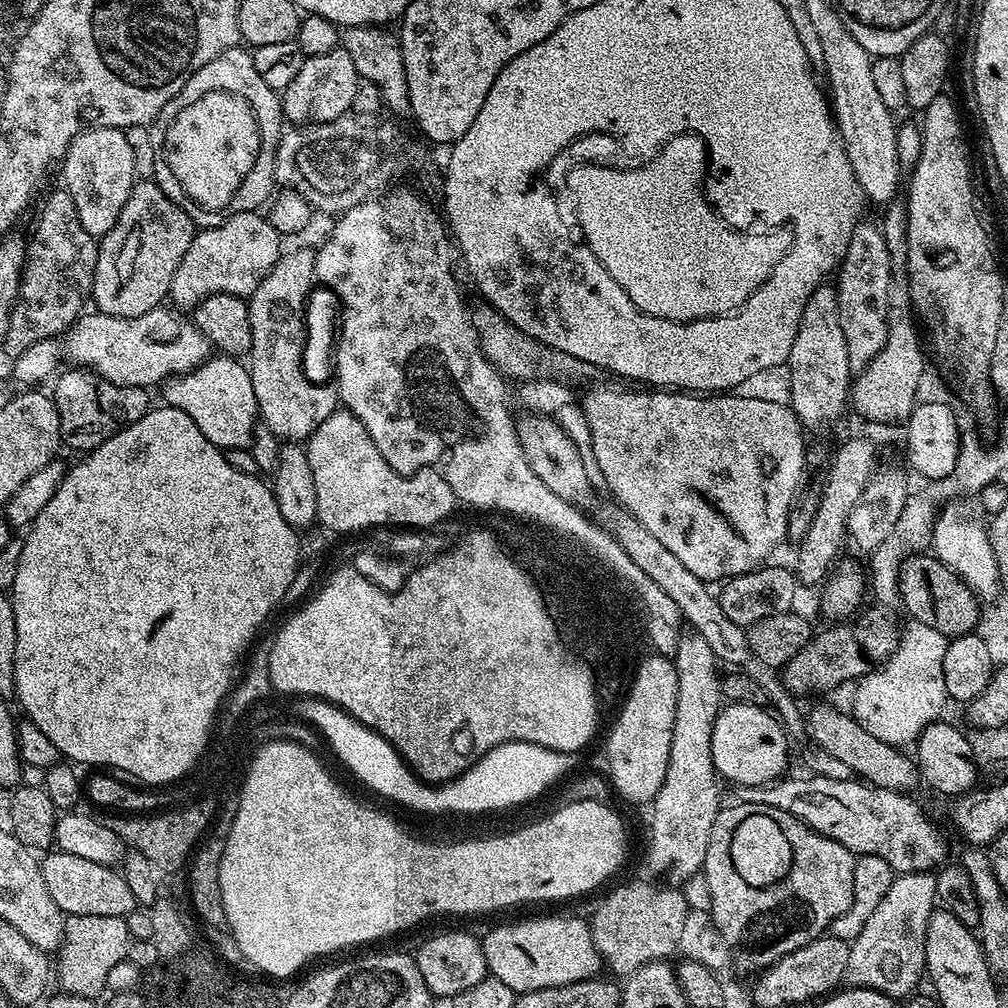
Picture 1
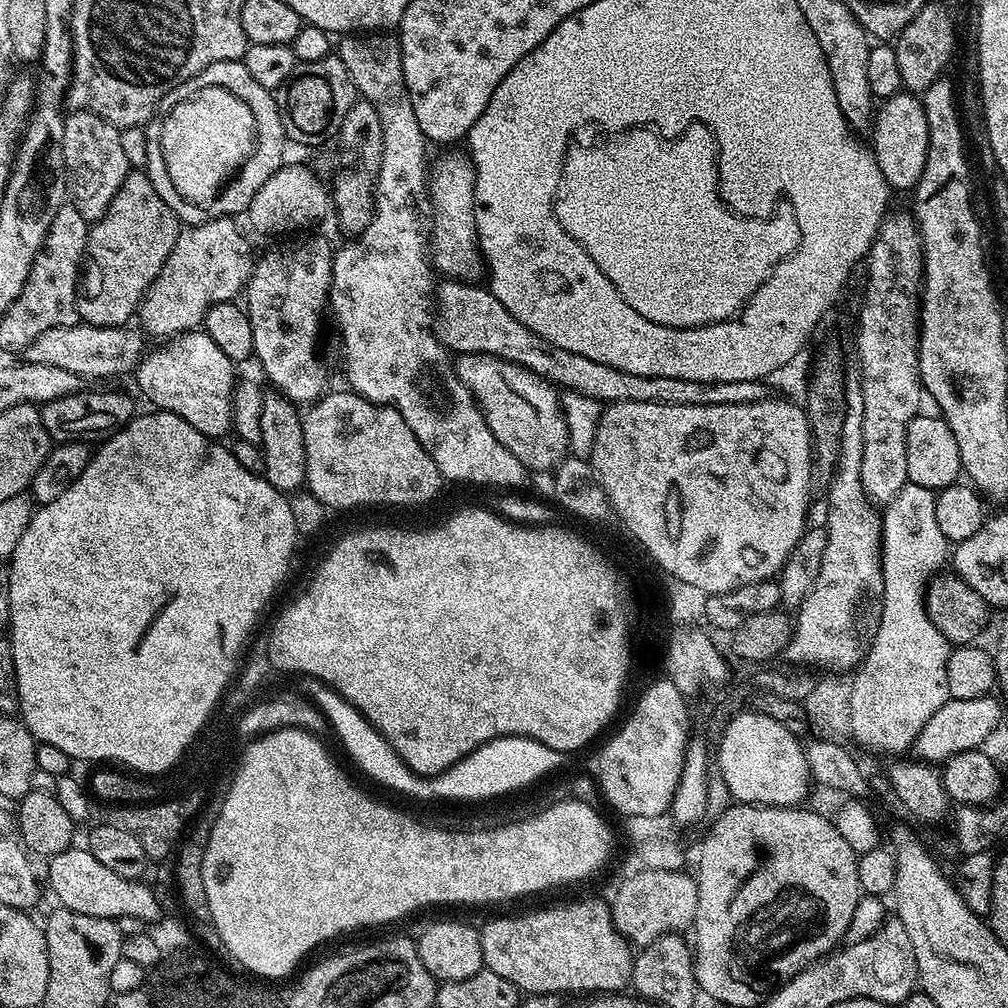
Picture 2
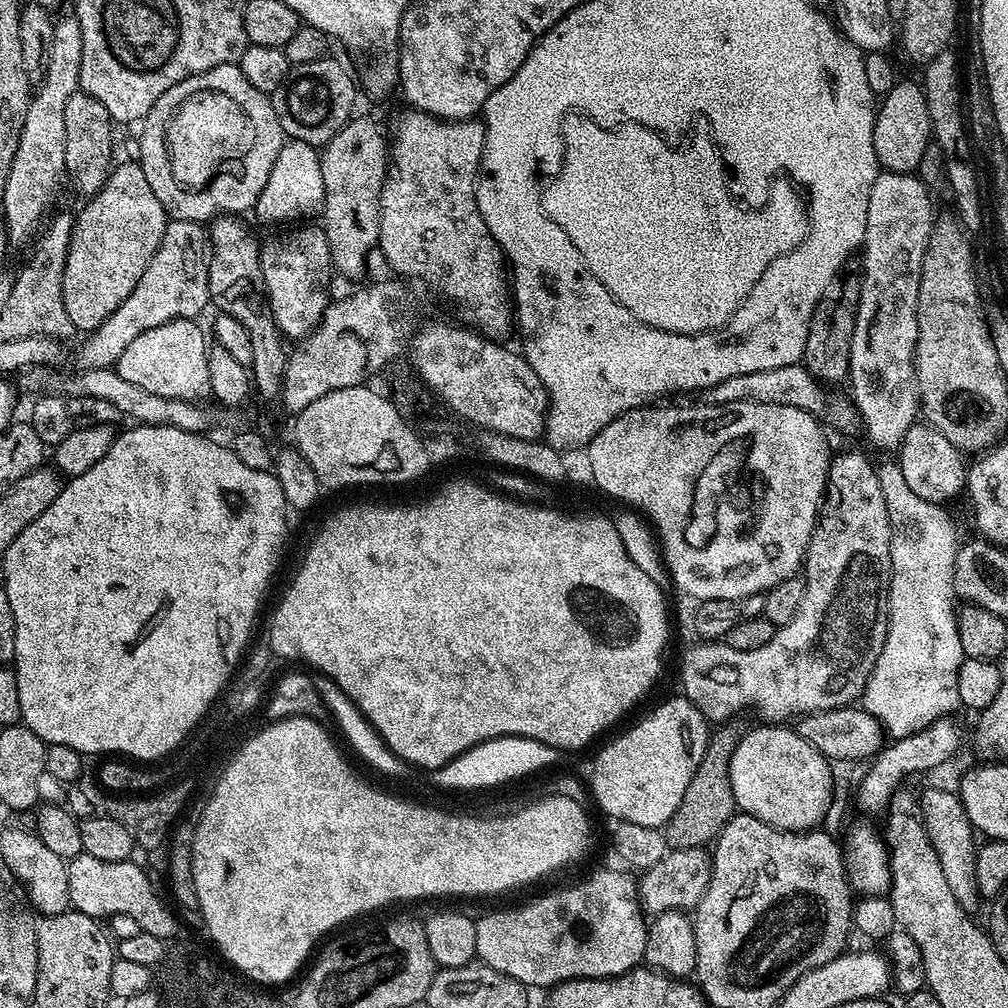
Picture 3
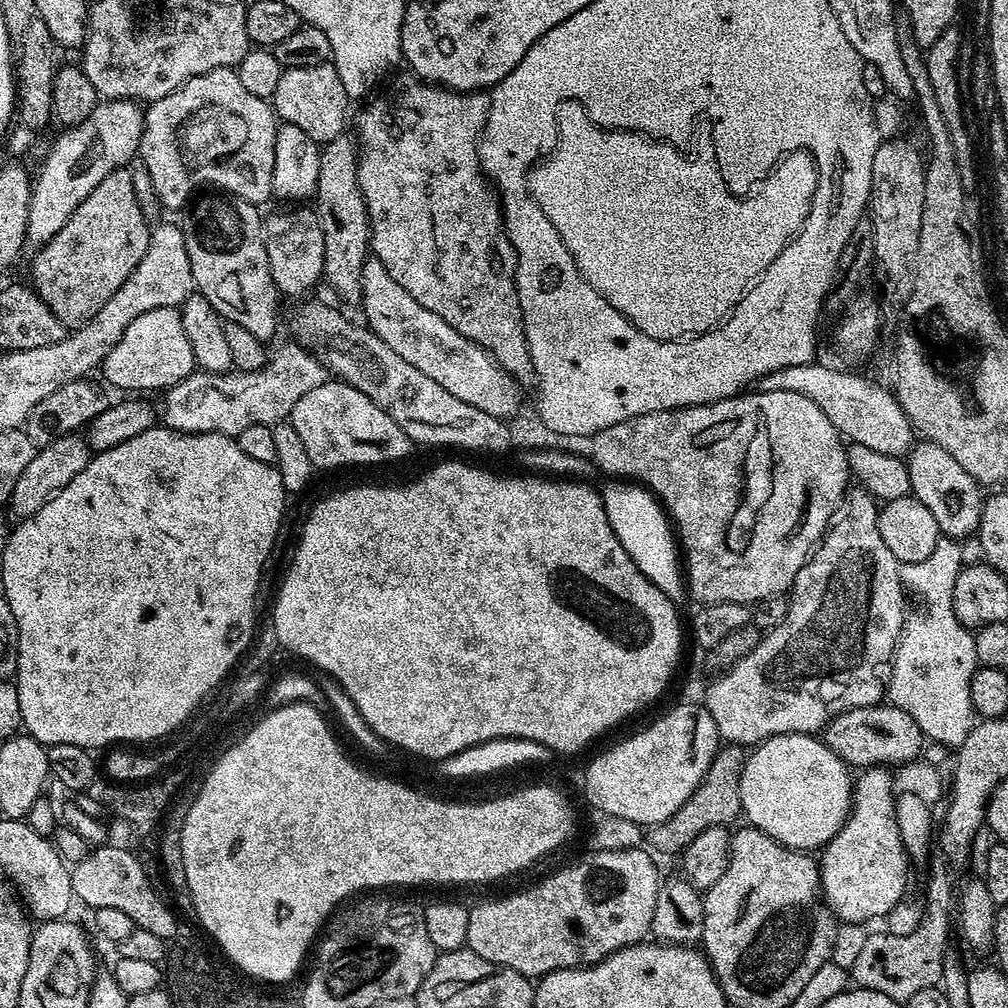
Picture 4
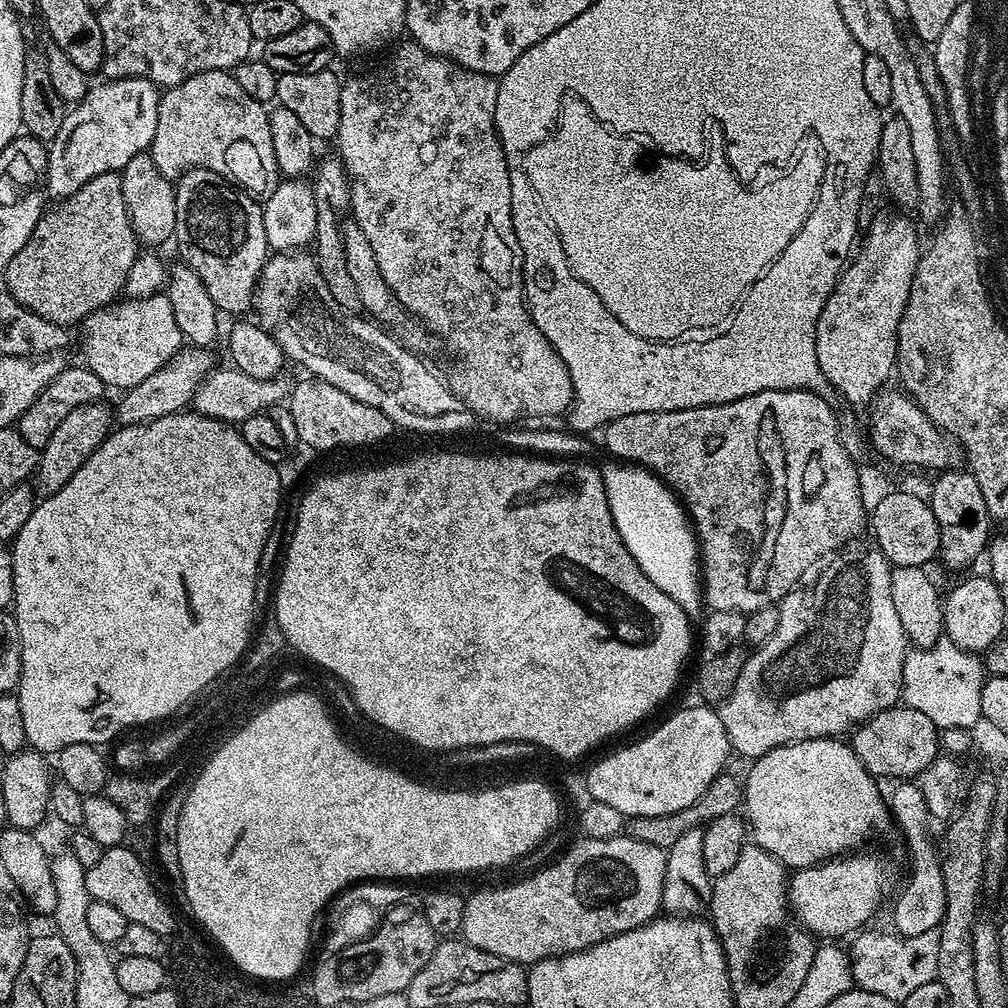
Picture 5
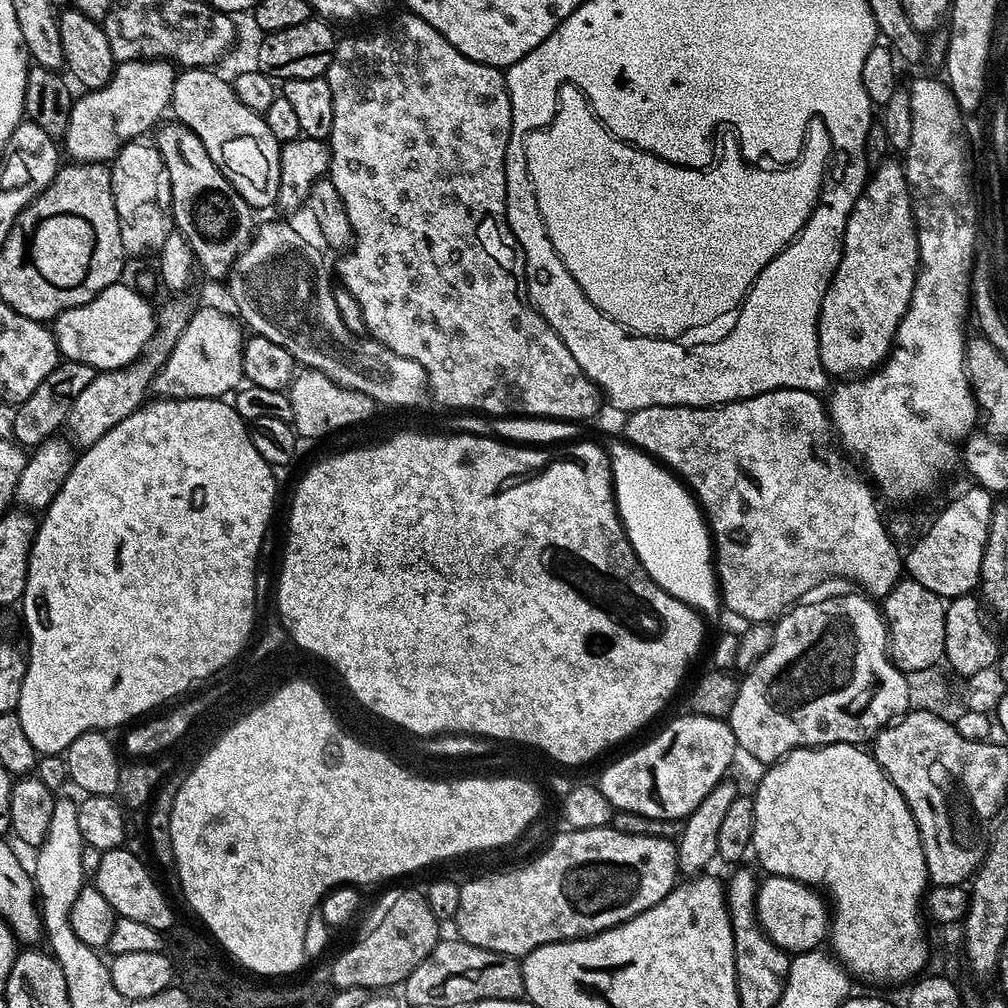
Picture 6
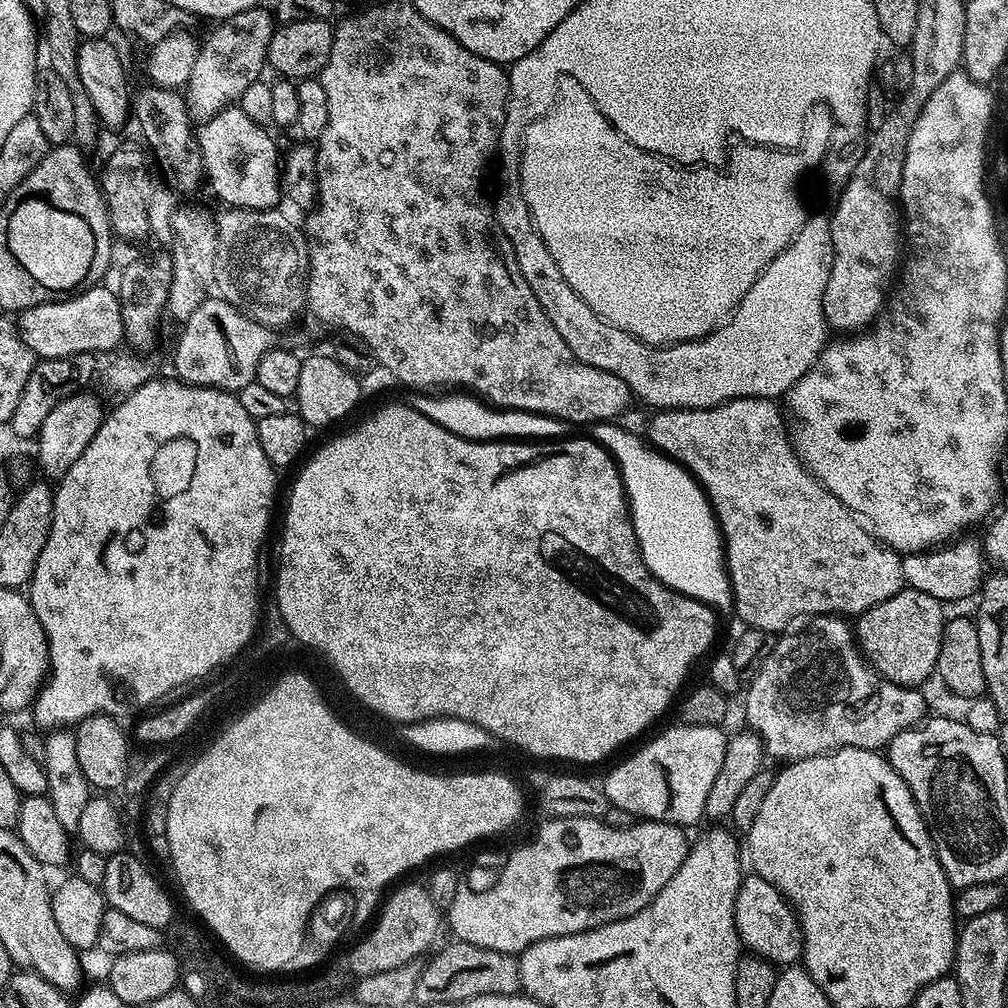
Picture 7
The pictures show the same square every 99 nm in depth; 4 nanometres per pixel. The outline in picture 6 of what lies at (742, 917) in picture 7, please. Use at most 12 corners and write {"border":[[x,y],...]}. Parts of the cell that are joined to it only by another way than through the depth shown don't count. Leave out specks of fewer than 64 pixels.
{"border":[[765,875],[756,921],[789,954],[825,943],[830,908],[819,891]]}

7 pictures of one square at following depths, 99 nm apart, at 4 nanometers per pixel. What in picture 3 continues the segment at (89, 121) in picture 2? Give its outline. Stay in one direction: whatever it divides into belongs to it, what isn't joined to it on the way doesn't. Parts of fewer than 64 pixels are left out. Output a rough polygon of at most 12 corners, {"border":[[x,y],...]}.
{"border":[[89,92],[66,101],[67,179],[95,196],[108,181],[112,115]]}

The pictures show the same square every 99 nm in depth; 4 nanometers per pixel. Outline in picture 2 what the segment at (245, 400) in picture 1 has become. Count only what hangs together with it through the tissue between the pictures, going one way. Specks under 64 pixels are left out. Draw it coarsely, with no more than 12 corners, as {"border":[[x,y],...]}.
{"border":[[202,330],[134,369],[153,409],[203,436],[233,427],[233,360]]}

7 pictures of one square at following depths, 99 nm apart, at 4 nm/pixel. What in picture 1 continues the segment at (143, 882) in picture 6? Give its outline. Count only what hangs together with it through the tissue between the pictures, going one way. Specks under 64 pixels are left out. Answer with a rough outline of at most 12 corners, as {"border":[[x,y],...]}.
{"border":[[49,851],[50,898],[68,916],[125,917],[134,894],[115,867]]}

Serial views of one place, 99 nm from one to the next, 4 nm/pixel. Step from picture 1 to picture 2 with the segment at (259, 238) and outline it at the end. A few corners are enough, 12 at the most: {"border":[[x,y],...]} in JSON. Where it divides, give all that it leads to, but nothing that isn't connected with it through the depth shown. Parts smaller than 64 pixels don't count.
{"border":[[235,219],[180,231],[140,304],[149,337],[235,301],[254,255]]}

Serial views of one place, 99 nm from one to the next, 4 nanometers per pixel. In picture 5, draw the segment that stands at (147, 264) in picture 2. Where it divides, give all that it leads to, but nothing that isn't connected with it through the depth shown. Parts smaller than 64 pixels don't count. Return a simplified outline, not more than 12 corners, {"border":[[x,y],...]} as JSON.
{"border":[[115,172],[49,207],[2,274],[61,326],[123,293],[138,239]]}

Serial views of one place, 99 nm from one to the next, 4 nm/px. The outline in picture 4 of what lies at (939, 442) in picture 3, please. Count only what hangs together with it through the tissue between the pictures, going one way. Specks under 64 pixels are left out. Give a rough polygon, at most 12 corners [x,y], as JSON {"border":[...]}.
{"border":[[942,446],[907,453],[910,482],[941,533],[977,531],[976,483]]}

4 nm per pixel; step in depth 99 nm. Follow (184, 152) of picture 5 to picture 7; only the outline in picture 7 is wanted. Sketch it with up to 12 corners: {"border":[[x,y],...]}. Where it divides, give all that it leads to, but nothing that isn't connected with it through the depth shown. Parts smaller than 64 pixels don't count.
{"border":[[238,106],[198,128],[212,188],[232,208],[272,210],[282,160]]}

